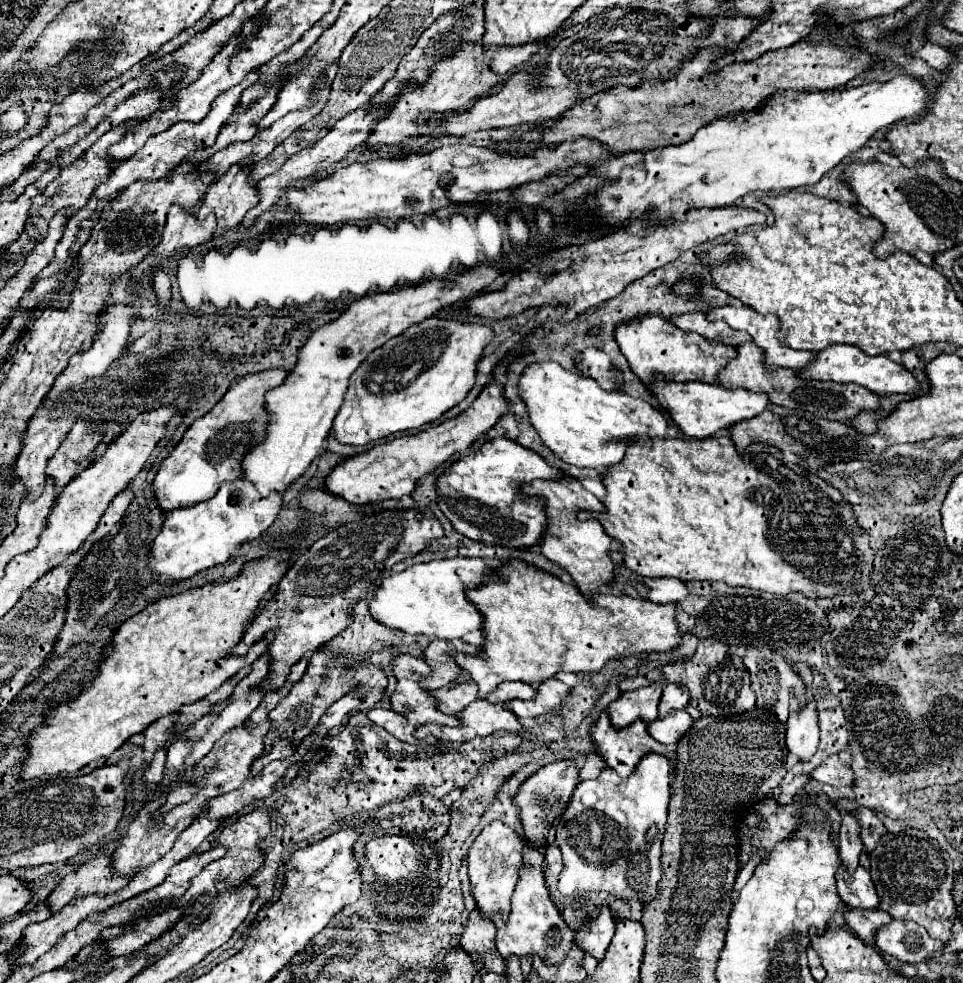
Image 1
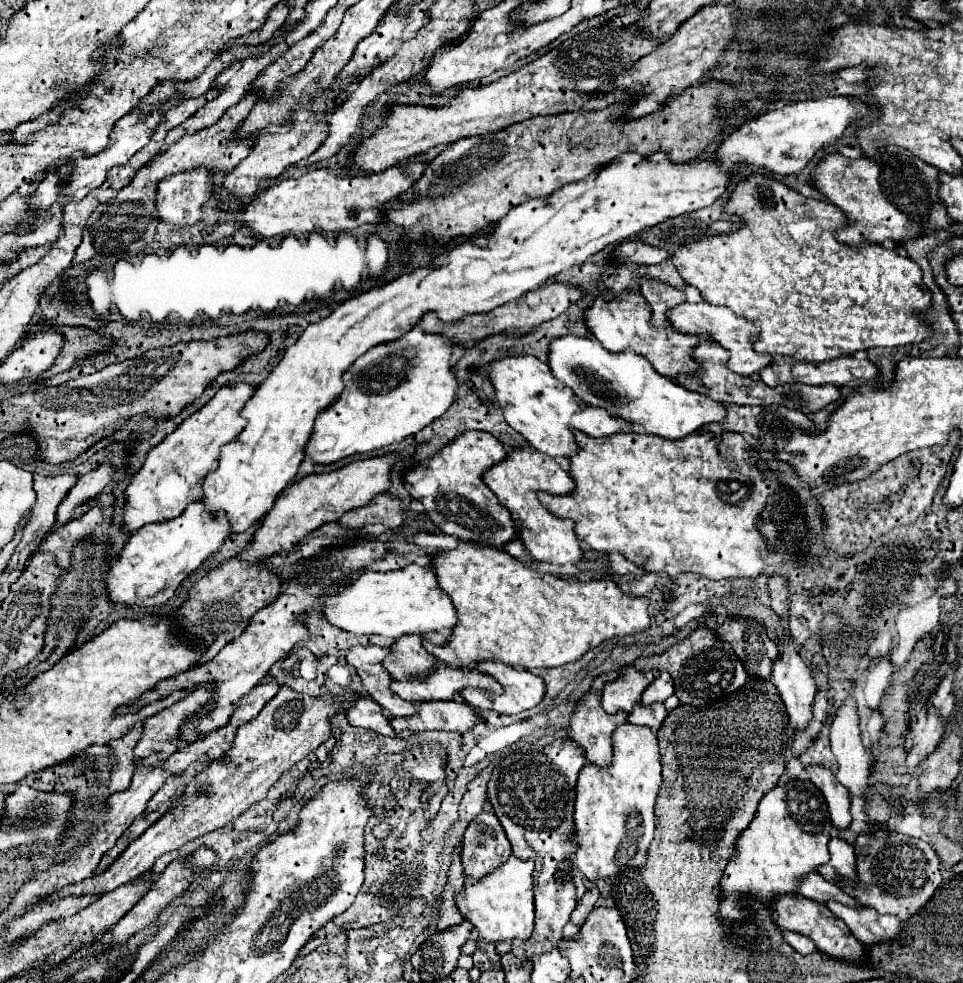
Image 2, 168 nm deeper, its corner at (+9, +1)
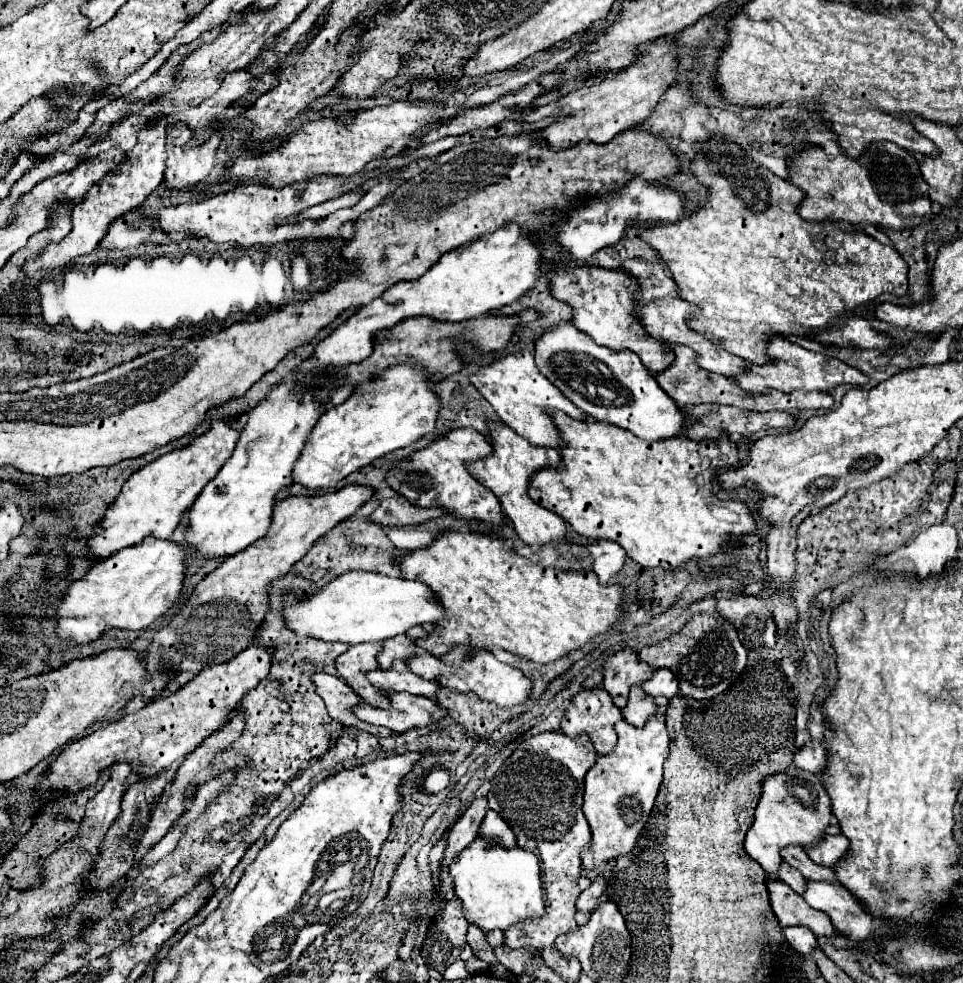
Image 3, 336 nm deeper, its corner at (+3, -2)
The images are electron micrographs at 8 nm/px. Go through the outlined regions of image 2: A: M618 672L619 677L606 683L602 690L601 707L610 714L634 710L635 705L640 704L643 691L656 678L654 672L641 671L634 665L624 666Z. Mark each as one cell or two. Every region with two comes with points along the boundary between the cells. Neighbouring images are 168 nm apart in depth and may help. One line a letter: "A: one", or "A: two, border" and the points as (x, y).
A: one

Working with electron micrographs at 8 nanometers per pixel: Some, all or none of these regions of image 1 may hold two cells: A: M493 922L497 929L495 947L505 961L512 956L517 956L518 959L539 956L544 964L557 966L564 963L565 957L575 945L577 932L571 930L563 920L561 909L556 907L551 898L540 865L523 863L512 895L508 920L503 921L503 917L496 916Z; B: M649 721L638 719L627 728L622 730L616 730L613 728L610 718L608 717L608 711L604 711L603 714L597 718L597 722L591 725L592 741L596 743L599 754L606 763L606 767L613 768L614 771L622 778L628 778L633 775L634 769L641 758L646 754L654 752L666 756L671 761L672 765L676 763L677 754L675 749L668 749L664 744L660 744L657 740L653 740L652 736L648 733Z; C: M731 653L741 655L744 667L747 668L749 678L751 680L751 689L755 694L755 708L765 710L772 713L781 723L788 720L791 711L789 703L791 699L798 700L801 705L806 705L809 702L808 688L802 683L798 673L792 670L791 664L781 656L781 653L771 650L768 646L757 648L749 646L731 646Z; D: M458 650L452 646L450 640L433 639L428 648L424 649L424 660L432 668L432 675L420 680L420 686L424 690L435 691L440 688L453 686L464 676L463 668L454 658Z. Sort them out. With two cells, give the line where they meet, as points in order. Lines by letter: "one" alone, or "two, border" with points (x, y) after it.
A: one
B: one
C: one
D: one

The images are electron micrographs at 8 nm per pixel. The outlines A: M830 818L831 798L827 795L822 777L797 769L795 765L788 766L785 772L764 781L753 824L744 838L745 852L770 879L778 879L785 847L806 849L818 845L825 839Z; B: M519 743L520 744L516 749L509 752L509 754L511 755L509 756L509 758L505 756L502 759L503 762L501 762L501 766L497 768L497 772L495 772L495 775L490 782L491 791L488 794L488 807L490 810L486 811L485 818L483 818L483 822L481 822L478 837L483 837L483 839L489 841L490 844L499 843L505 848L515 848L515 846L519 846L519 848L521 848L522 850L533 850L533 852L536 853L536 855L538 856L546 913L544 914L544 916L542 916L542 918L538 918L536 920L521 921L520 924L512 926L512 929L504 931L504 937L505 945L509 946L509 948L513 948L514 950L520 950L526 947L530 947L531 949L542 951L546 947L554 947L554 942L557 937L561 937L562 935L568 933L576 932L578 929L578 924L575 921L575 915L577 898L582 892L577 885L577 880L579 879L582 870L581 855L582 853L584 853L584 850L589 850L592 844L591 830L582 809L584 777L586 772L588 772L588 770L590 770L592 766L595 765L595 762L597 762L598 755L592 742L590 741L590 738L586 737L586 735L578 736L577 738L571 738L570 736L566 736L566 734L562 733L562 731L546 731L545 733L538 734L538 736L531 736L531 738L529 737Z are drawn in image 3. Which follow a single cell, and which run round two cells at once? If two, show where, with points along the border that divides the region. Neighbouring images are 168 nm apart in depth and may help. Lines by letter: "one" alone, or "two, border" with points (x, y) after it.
A: one
B: two, border (490, 810), (492, 809), (506, 823), (514, 835), (517, 845)

